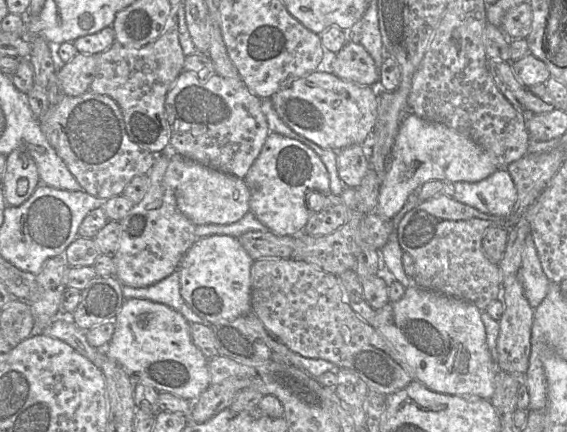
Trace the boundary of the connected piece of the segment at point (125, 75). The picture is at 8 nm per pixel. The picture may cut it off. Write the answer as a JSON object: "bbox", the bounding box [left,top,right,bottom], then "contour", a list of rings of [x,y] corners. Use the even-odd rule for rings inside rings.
{"bbox":[89,16,185,156],"contour":[[[174,16],[166,31],[154,42],[141,48],[125,47],[114,42],[97,56],[96,73],[89,90],[115,100],[122,111],[129,138],[156,156],[169,150],[170,127],[165,101],[169,90],[184,70],[185,57]]]}

